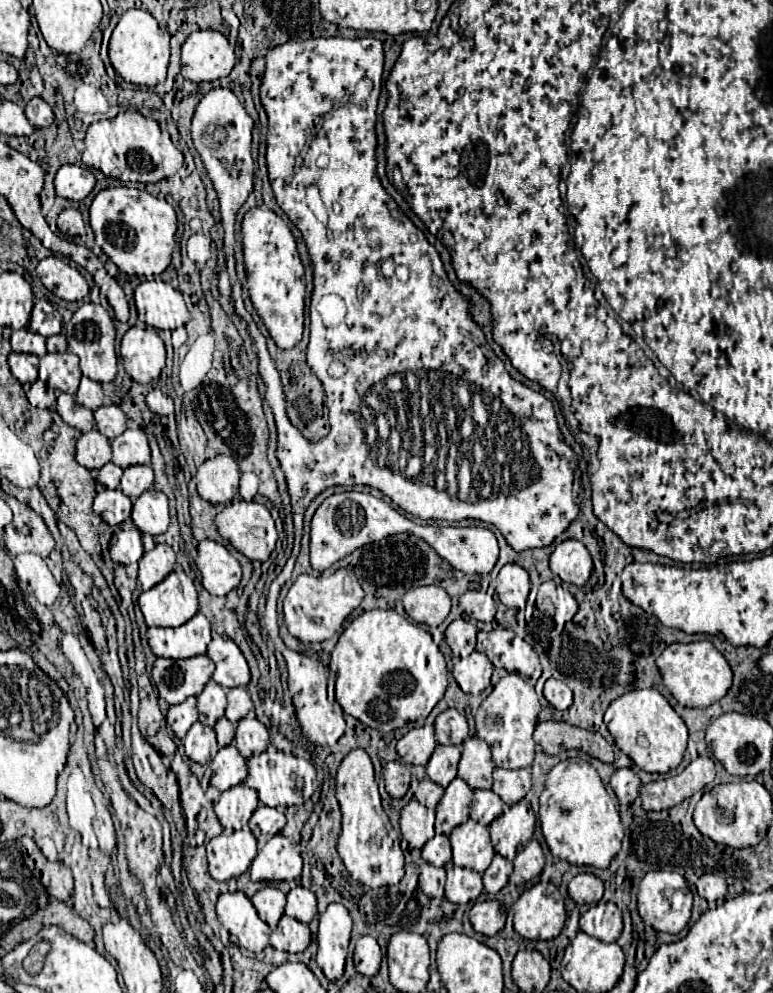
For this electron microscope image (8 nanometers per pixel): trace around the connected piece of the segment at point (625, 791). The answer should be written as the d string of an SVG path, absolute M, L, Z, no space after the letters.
M617 769L611 775L611 783L609 783L619 799L621 805L629 805L639 797L639 789L641 789L641 781L639 777L631 771L631 769Z

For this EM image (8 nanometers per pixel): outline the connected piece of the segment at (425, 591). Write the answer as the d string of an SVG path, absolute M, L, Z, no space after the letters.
M437 585L415 587L403 595L403 607L409 617L417 623L437 627L441 625L451 609L451 597Z

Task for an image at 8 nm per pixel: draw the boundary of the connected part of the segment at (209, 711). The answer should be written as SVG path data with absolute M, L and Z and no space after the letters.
M209 681L201 695L197 695L199 701L199 721L213 727L217 719L225 717L225 707L227 707L227 695L221 685L215 681Z

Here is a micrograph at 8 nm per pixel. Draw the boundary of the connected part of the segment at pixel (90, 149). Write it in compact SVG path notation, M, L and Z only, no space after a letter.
M125 111L125 113L119 113L113 119L101 119L101 121L95 121L95 123L89 125L87 137L85 137L83 165L99 169L107 177L121 179L123 183L157 183L161 179L175 175L183 167L183 155L171 143L169 135L159 129L159 123L155 119L151 119L149 115L143 115L139 111Z

